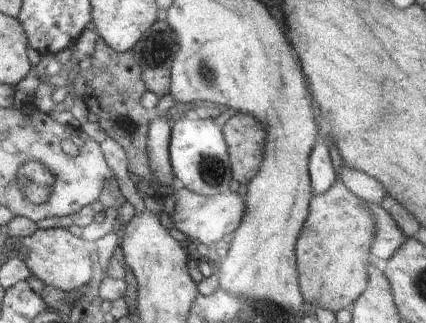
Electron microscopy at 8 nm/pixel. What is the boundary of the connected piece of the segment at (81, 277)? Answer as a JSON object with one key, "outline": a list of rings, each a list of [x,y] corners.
{"outline":[[[38,228],[32,236],[19,237],[17,245],[20,249],[26,250],[26,260],[23,261],[30,269],[32,276],[42,280],[45,285],[69,293],[84,284],[90,284],[90,278],[92,278],[90,256],[88,256],[80,237],[73,235],[68,228]]]}

